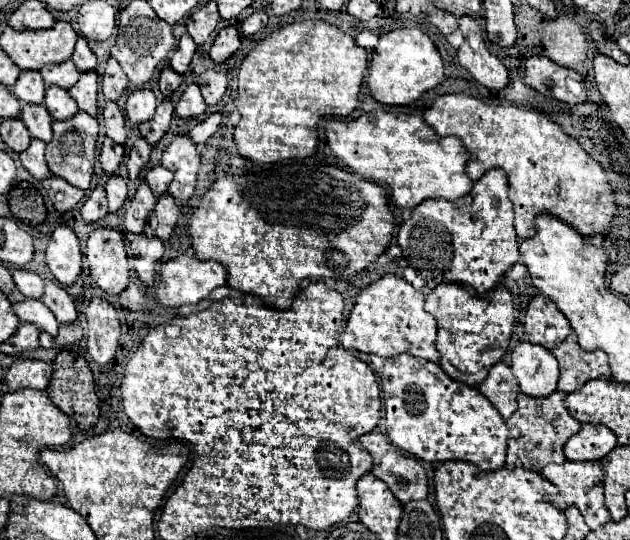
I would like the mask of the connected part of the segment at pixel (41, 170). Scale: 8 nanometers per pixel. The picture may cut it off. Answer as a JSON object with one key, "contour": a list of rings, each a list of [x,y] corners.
{"contour":[[[32,138],[30,146],[28,146],[24,152],[20,152],[20,162],[22,162],[22,166],[24,166],[34,178],[38,178],[38,180],[42,180],[44,176],[50,174],[48,164],[46,164],[46,160],[44,160],[44,148],[46,148],[46,144],[44,144],[42,140]]]}

